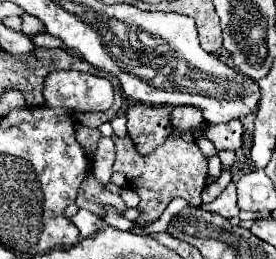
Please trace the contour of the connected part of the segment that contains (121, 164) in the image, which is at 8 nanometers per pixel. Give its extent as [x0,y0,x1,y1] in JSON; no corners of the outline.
[111,134,207,228]

